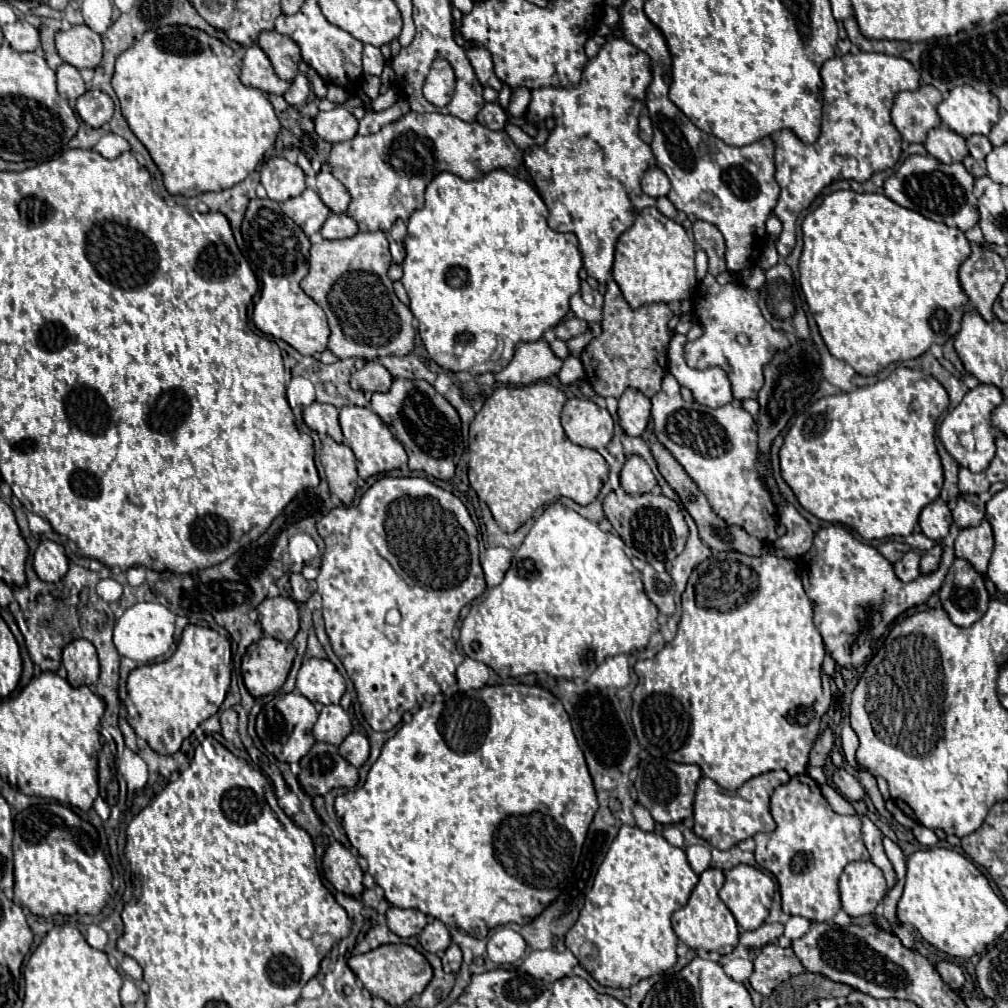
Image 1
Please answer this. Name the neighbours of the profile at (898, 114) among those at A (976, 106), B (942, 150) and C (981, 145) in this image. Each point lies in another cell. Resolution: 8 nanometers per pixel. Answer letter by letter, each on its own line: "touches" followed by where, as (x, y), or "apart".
A: touches (937, 110)
B: touches (929, 130)
C: apart

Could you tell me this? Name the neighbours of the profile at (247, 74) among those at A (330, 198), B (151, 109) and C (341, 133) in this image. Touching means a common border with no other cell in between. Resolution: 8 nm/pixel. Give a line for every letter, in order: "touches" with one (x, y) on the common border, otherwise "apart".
A: apart
B: touches (244, 84)
C: apart

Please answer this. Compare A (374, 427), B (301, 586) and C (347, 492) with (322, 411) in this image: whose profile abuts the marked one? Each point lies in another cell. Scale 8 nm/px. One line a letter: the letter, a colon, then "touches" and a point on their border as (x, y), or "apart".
A: touches (340, 426)
B: apart
C: touches (332, 438)

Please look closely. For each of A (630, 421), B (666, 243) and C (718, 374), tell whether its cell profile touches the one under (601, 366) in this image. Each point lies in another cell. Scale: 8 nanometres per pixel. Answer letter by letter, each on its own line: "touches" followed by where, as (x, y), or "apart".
A: touches (634, 388)
B: touches (627, 302)
C: touches (667, 352)

